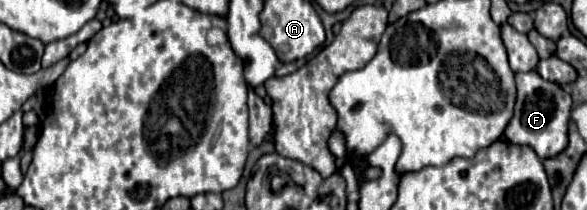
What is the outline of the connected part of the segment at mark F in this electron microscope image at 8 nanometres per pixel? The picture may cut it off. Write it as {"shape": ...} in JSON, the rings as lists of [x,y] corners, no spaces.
{"shape":[[[537,71],[517,73],[517,103],[515,115],[505,129],[505,137],[515,145],[529,145],[541,159],[557,157],[569,145],[567,129],[571,117],[571,95],[565,93],[557,83],[545,81]]]}

